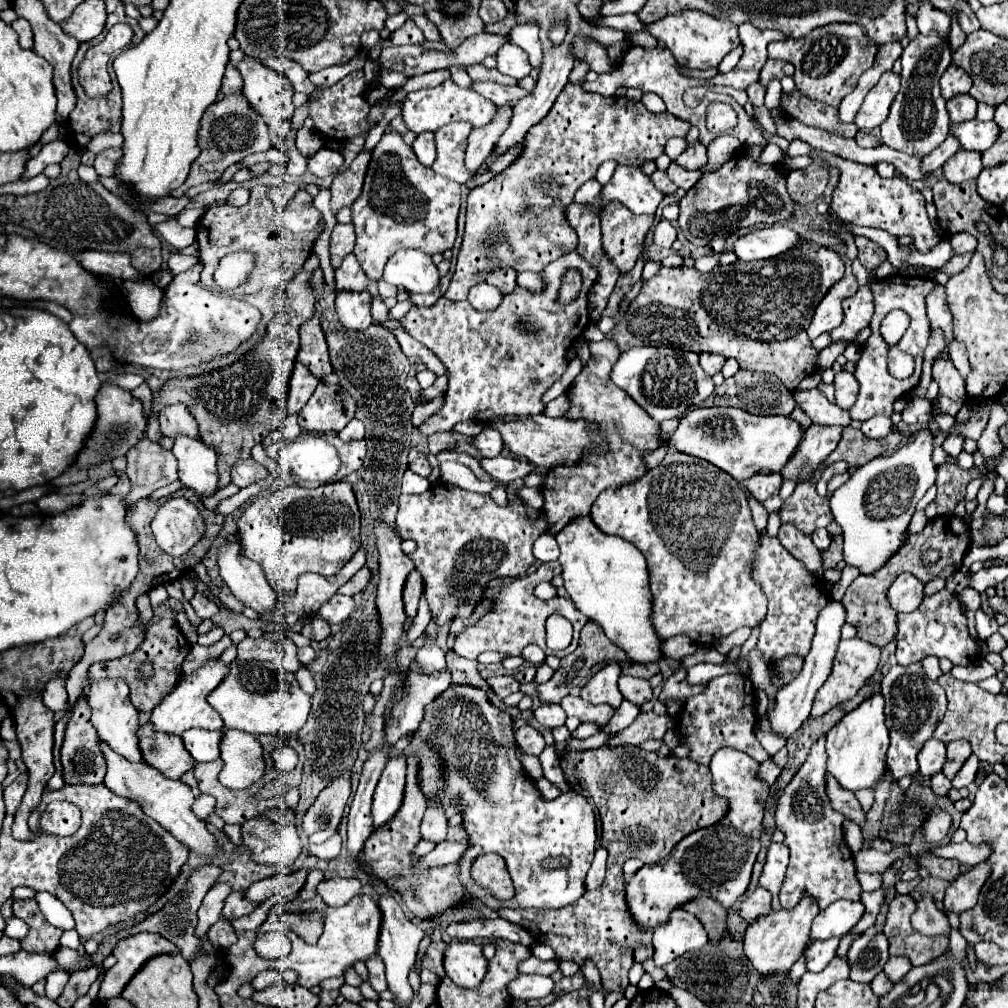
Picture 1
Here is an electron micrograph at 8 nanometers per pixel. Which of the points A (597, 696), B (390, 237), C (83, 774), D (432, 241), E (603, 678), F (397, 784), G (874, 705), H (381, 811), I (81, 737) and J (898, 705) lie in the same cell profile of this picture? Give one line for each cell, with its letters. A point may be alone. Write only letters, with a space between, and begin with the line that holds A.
A E
B D
C I
F H
G
J

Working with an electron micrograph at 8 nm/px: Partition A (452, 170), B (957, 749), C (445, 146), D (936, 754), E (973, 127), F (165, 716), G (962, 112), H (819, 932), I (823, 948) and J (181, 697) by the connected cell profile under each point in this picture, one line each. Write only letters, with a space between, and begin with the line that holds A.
A C
B
D
E
F J
G
H
I

